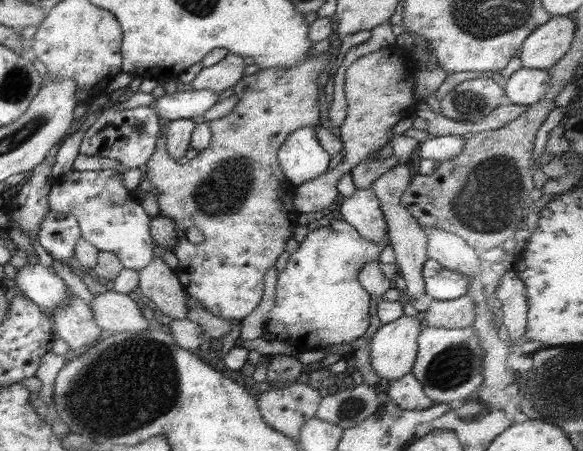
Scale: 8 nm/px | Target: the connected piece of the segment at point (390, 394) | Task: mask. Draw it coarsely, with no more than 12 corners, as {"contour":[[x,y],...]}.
{"contour":[[412,373],[388,380],[384,398],[402,410],[431,405]]}

